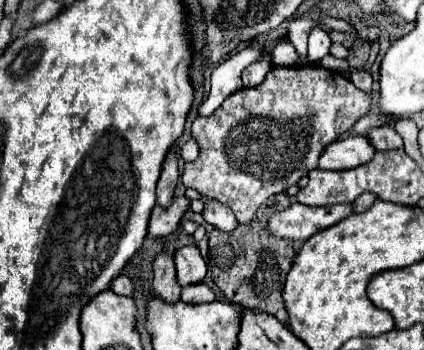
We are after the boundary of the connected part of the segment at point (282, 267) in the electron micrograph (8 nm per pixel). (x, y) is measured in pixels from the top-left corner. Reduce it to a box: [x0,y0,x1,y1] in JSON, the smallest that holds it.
[208,194,294,314]

